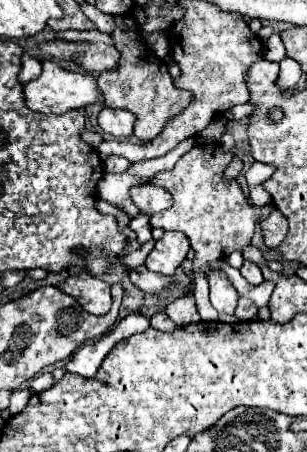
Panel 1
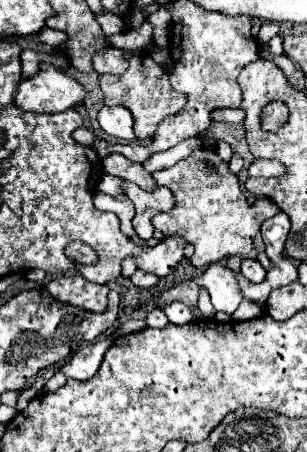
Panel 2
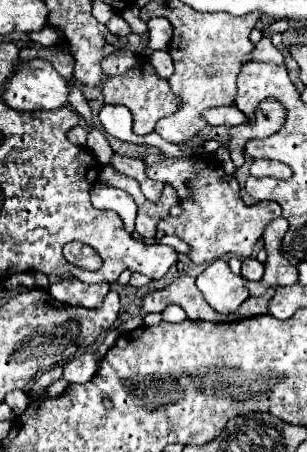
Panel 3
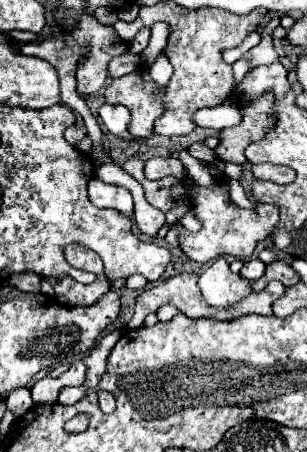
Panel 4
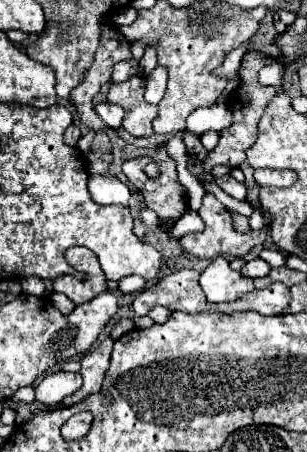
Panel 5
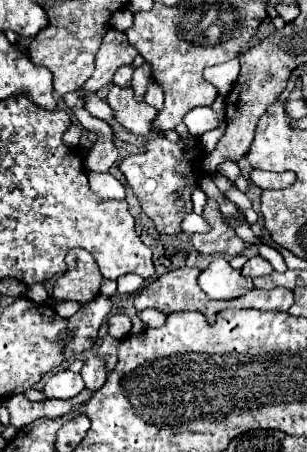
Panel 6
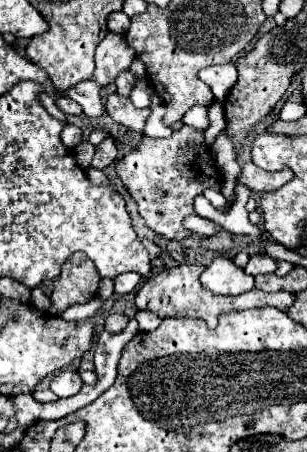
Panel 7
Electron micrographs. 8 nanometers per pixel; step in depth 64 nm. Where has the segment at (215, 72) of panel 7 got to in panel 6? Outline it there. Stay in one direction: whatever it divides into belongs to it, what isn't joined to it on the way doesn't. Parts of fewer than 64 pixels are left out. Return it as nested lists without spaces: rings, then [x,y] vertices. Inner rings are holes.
[[[232,58],[226,64],[218,64],[218,66],[206,68],[204,70],[204,78],[208,82],[212,82],[218,88],[220,94],[226,94],[236,82],[238,70],[240,70],[240,62],[238,62],[238,58]]]

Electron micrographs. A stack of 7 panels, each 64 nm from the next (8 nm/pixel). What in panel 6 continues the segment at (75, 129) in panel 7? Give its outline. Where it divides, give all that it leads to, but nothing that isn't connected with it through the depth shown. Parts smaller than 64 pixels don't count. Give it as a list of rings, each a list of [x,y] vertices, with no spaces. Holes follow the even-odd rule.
[[[72,124],[72,126],[64,132],[64,138],[62,138],[64,144],[66,144],[68,148],[78,148],[78,146],[80,146],[78,142],[80,142],[82,130],[83,128],[80,125]]]

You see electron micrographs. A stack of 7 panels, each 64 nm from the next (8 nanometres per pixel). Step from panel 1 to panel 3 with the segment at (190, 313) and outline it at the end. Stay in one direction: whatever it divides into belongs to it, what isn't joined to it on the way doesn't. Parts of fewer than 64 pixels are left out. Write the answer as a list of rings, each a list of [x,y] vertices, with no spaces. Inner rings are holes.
[[[168,306],[162,312],[162,318],[164,318],[164,322],[184,322],[184,320],[188,320],[188,314],[180,306]]]

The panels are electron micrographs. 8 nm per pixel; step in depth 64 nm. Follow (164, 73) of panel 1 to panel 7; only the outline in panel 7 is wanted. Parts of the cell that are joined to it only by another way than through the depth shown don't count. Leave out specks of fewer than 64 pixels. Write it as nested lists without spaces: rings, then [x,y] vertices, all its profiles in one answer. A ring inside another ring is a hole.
[[[112,92],[106,100],[106,112],[112,116],[114,122],[134,130],[144,132],[146,118],[150,116],[150,108],[136,108],[128,96],[120,96],[118,92]]]

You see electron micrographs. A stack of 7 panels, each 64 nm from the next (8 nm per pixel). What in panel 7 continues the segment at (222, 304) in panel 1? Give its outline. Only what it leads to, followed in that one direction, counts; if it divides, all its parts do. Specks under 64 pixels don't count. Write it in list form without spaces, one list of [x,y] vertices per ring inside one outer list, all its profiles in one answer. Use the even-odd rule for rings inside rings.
[[[226,256],[214,258],[214,262],[202,272],[200,282],[218,296],[238,296],[254,288],[254,278],[234,266],[234,262]]]

